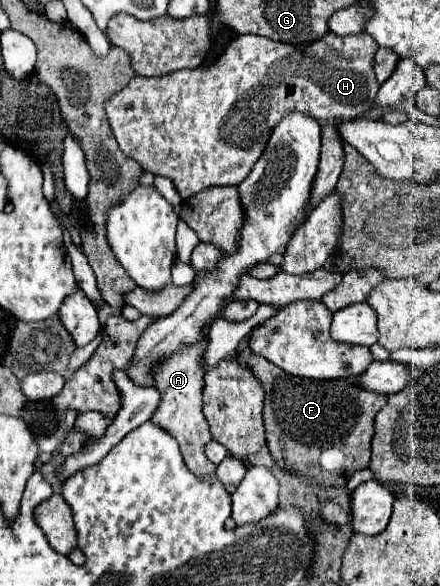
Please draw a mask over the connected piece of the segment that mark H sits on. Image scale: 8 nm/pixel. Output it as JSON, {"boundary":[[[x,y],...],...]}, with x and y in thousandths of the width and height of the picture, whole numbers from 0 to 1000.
{"boundary":[[[748,53],[725,70],[693,77],[657,77],[589,60],[543,60],[484,111],[416,118],[348,135],[302,131],[270,159],[243,169],[239,193],[275,258],[330,292],[384,302],[407,336],[430,340],[470,319],[543,316],[593,268],[616,220],[661,186],[725,200],[730,213],[743,206],[793,206],[839,189],[861,155],[843,118],[857,84],[852,70],[830,56],[770,63]]]}

